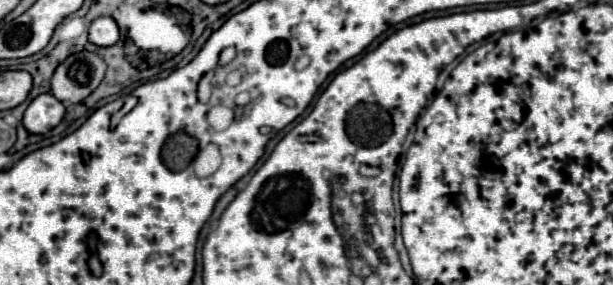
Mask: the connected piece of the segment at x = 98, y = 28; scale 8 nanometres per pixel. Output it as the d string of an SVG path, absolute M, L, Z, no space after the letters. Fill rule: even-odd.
M98 17L98 21L92 21L90 25L88 39L98 47L112 47L120 39L116 21L112 17Z

